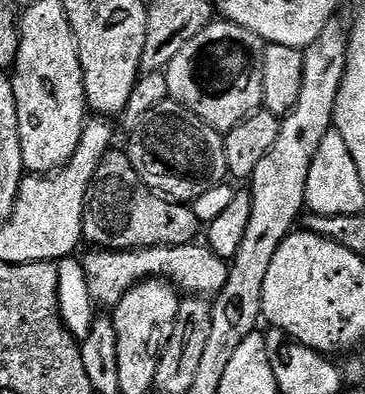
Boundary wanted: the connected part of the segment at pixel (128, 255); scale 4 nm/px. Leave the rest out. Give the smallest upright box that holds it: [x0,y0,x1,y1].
[83,243,229,309]

